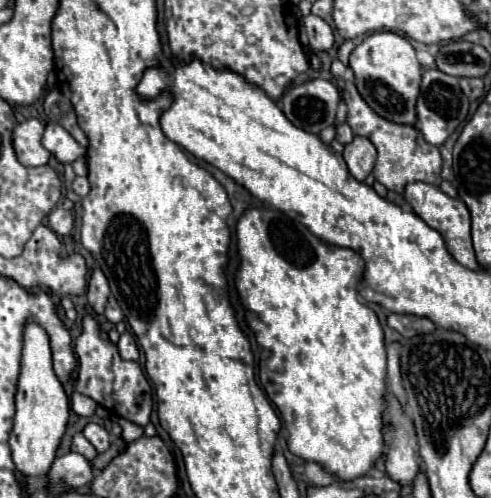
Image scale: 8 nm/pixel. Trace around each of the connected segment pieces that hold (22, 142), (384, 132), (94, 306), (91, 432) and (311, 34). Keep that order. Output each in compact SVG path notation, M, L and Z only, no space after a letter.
M31 118L23 124L17 124L13 130L13 146L19 162L23 166L43 166L49 162L51 154L43 148L41 136L43 136L45 124Z
M345 82L343 98L349 108L347 122L353 130L353 134L371 140L371 144L377 148L377 162L373 168L373 176L383 186L387 186L389 190L393 190L397 194L403 194L403 188L409 182L427 182L433 186L441 184L441 154L439 154L437 146L431 146L423 140L421 132L415 126L397 126L397 122L389 122L389 120L381 118L361 98L361 94L355 88L355 82Z
M93 270L89 276L89 286L87 286L87 298L89 298L89 306L93 310L95 316L105 312L105 302L109 300L109 284L107 278L101 270Z
M87 424L83 428L83 436L93 444L93 448L97 450L97 454L105 452L109 448L109 444L111 444L109 432L103 426L99 426L99 424Z
M315 14L303 16L301 18L301 26L305 28L309 44L311 44L311 48L315 52L327 52L327 50L333 48L333 42L335 42L333 40L333 30L323 18L319 18Z

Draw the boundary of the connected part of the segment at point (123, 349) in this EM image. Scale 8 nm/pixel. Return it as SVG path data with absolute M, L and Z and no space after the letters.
M125 332L125 334L121 336L117 348L119 348L121 358L125 358L125 360L133 360L133 362L139 360L139 350L137 350L137 344L135 344L135 338L131 336L131 332Z

